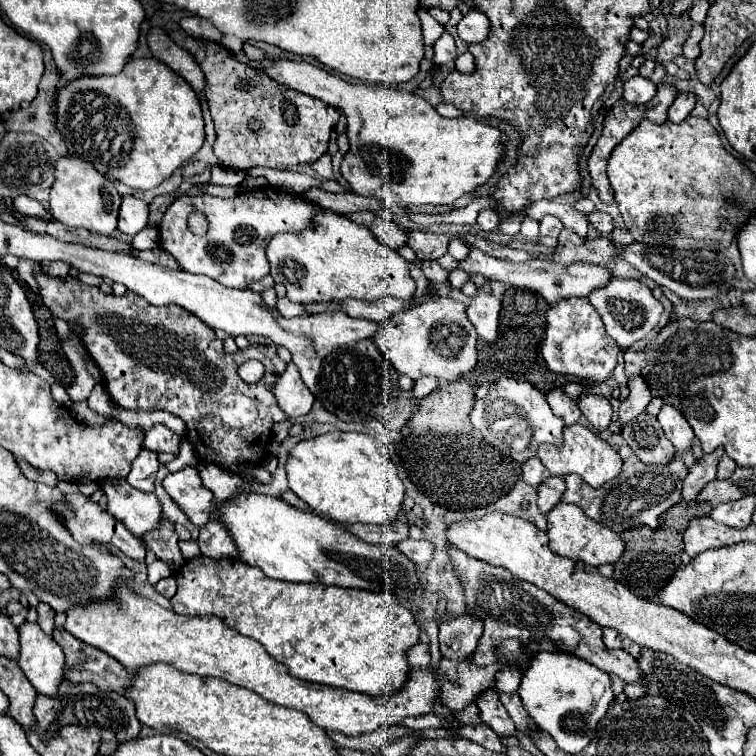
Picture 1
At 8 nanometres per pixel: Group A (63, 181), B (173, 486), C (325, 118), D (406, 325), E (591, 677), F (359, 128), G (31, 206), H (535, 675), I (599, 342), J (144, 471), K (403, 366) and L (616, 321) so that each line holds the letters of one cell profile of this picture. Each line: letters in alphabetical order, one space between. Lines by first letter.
A
B
C
D K
E H
F
G
I
J
L

